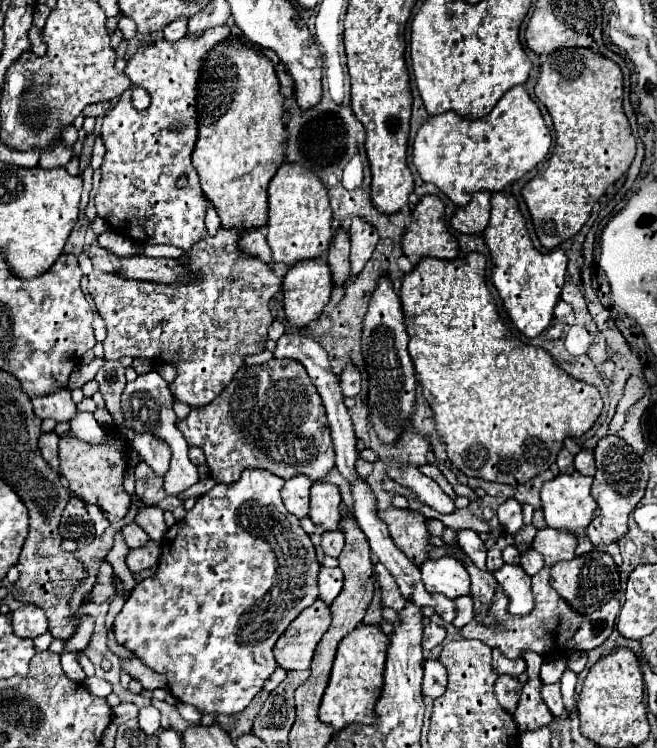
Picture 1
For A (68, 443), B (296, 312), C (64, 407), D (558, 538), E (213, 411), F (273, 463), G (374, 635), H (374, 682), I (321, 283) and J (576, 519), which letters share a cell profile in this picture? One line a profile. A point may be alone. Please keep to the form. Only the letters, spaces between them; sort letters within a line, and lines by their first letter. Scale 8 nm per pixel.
A
B I
C
D
E F
G H
J

